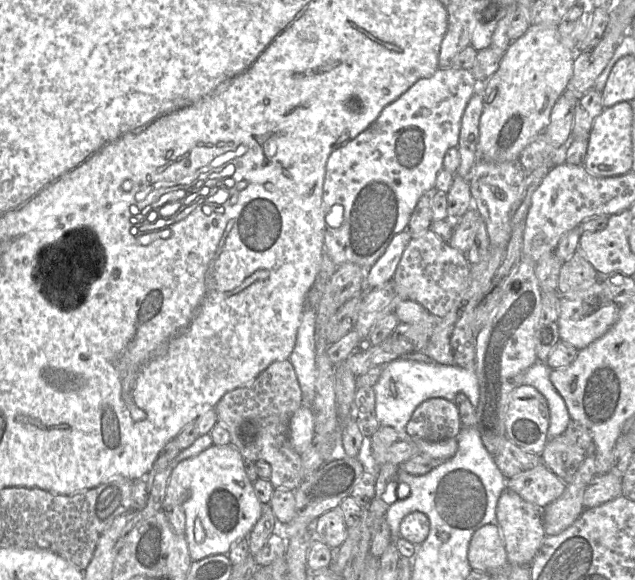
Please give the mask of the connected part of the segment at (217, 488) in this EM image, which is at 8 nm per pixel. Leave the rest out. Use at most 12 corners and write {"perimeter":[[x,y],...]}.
{"perimeter":[[231,444],[172,469],[163,507],[193,561],[247,538],[262,502]]}

